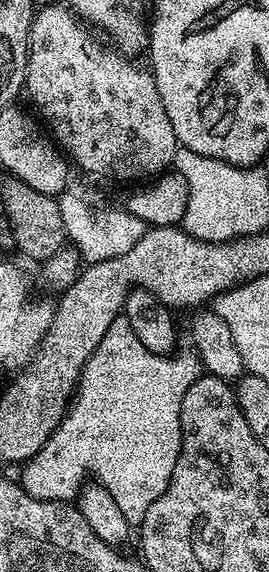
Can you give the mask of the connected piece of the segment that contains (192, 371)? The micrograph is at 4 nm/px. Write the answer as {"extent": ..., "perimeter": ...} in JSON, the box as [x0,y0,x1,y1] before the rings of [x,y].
{"extent":[19,323,202,526],"perimeter":[[[116,323],[116,352],[100,352],[100,356],[88,359],[67,416],[54,430],[50,446],[23,465],[19,485],[26,494],[39,500],[72,502],[86,484],[84,476],[92,476],[88,478],[94,478],[95,483],[114,496],[128,522],[139,526],[146,510],[150,510],[150,506],[162,498],[166,486],[170,486],[182,446],[182,398],[186,398],[186,390],[190,390],[202,374],[202,365],[192,350],[181,356],[158,356],[145,347],[140,348],[141,343],[132,340],[134,330],[128,332],[129,328],[129,324]]]}

